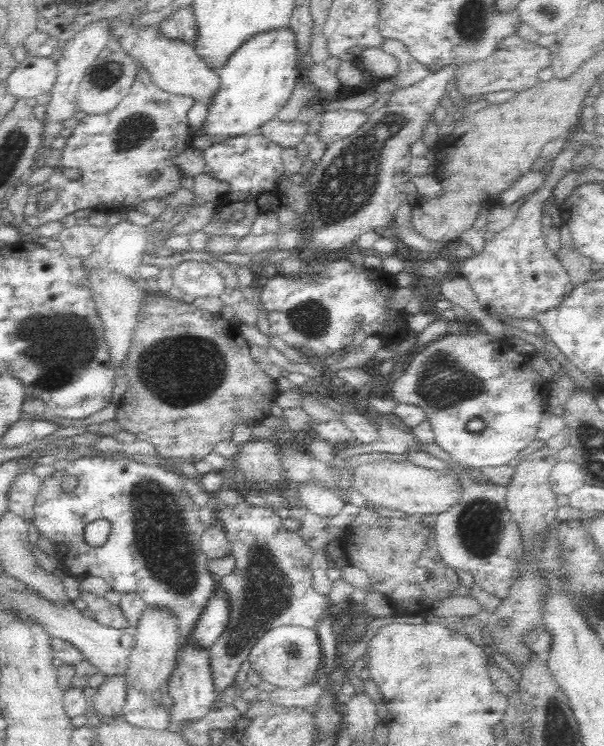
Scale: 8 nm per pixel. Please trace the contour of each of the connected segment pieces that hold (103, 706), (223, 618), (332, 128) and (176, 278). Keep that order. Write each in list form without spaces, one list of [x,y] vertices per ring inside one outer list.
[[[105,675],[103,682],[97,687],[91,707],[104,717],[122,715],[121,708],[126,696],[124,675]]]
[[[216,592],[208,602],[194,634],[190,634],[190,637],[208,650],[209,644],[213,643],[228,626],[231,611],[230,597],[224,592]]]
[[[346,109],[326,111],[322,117],[318,135],[328,145],[346,139],[361,130],[362,126],[368,122],[369,116],[365,111]]]
[[[196,260],[174,266],[172,281],[180,290],[195,298],[220,297],[229,285],[212,263]]]

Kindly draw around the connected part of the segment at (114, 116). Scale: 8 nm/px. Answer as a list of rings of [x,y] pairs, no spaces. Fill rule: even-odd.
[[[138,63],[129,93],[112,112],[85,116],[66,131],[66,143],[58,164],[52,167],[47,180],[29,190],[23,212],[24,224],[36,229],[42,224],[62,221],[68,214],[82,208],[95,209],[103,204],[105,209],[120,211],[127,205],[168,198],[182,184],[184,174],[174,156],[191,147],[192,134],[187,117],[194,103],[190,96],[164,92],[154,83],[150,72]],[[62,168],[79,168],[82,177],[66,179]],[[152,170],[160,171],[158,180],[150,180]],[[44,190],[54,190],[56,198],[42,207],[38,204],[38,194]]]

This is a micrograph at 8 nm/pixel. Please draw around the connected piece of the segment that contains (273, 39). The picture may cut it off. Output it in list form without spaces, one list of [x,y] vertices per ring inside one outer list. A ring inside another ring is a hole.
[[[289,27],[258,32],[234,50],[226,64],[218,70],[220,90],[208,106],[209,116],[203,127],[204,132],[218,141],[259,132],[266,122],[276,118],[301,78],[294,32]]]

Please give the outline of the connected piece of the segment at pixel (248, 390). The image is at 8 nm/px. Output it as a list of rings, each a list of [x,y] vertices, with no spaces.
[[[159,292],[155,294],[148,293],[144,300],[142,300],[142,304],[137,312],[137,321],[130,341],[129,351],[127,352],[126,362],[124,363],[124,375],[127,385],[120,402],[116,404],[115,419],[118,426],[120,426],[121,430],[127,430],[135,434],[137,440],[150,442],[155,448],[154,456],[163,458],[167,462],[181,465],[195,466],[198,462],[204,461],[208,454],[214,453],[214,447],[219,442],[232,439],[236,426],[240,426],[240,424],[257,426],[263,423],[271,415],[272,404],[276,402],[276,399],[281,394],[277,379],[270,377],[262,369],[260,361],[252,355],[249,344],[240,333],[239,325],[233,324],[230,320],[223,317],[222,314],[202,311],[202,309],[195,307],[192,303],[182,303]]]

